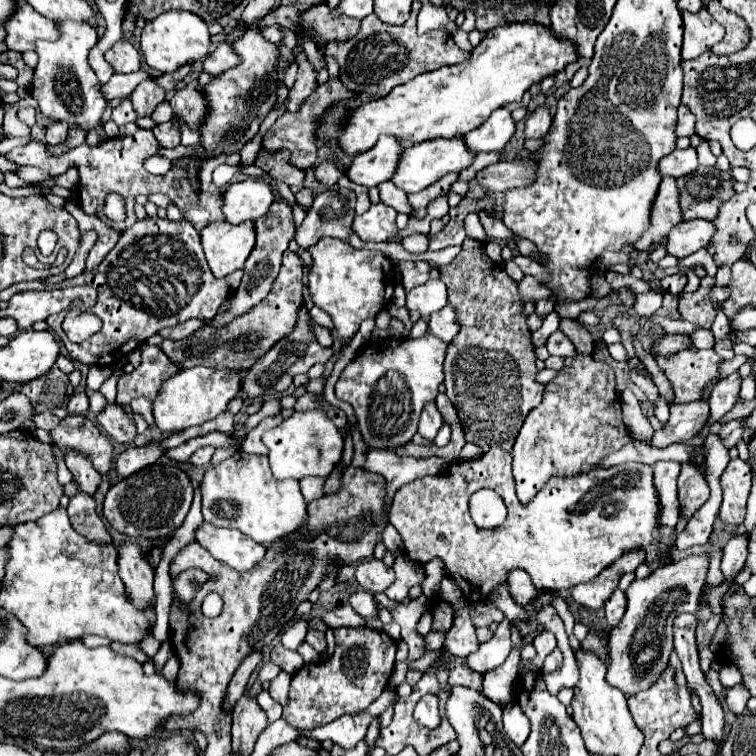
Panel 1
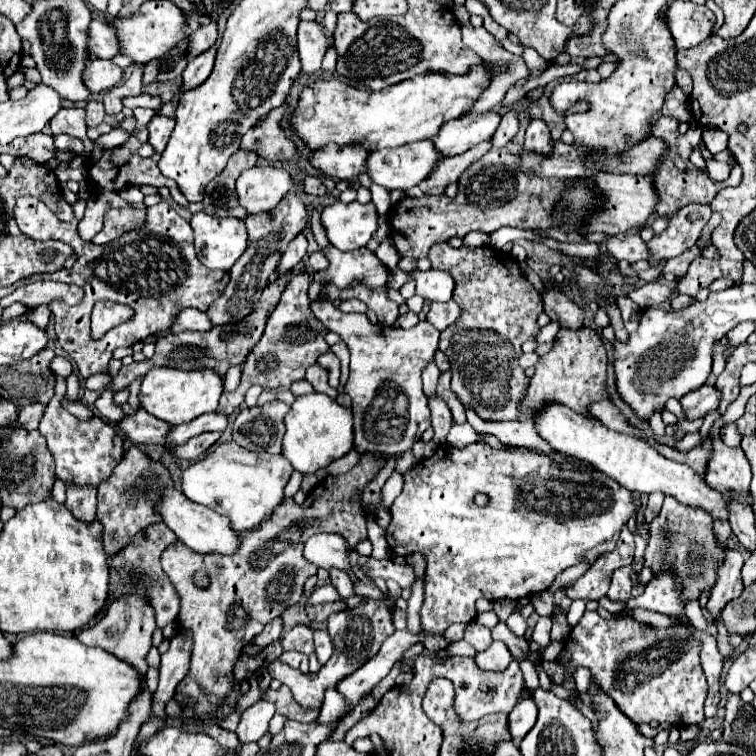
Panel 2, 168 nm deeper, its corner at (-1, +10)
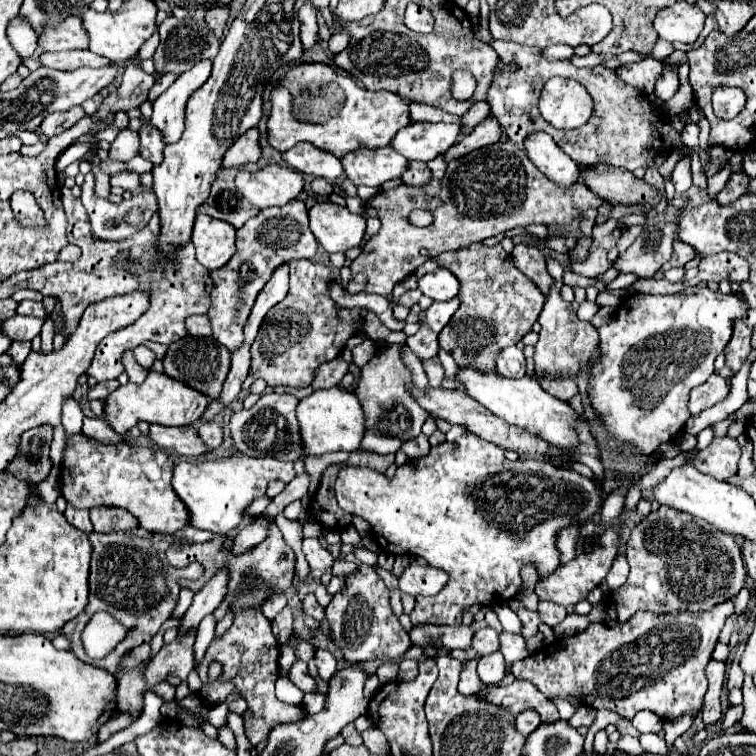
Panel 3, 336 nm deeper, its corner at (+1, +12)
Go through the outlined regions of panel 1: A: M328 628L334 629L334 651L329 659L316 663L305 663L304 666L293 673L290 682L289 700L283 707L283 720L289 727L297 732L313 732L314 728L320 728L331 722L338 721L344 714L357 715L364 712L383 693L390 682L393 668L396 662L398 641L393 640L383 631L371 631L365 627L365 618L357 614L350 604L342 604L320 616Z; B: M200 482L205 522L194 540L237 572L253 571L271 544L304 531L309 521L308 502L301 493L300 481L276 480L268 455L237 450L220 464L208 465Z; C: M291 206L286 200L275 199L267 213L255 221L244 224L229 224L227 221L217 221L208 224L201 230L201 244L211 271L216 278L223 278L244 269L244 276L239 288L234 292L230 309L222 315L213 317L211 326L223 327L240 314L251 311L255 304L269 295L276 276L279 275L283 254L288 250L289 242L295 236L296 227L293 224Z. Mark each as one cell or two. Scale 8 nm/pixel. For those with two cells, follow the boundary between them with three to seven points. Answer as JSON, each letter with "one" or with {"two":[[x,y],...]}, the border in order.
{"A":{"two":[[364,627],[338,626],[333,628]]},"B":{"two":[[205,521],[213,525],[235,528],[242,531],[267,549]]},"C":{"two":[[254,221],[255,242],[244,261],[244,268]]}}

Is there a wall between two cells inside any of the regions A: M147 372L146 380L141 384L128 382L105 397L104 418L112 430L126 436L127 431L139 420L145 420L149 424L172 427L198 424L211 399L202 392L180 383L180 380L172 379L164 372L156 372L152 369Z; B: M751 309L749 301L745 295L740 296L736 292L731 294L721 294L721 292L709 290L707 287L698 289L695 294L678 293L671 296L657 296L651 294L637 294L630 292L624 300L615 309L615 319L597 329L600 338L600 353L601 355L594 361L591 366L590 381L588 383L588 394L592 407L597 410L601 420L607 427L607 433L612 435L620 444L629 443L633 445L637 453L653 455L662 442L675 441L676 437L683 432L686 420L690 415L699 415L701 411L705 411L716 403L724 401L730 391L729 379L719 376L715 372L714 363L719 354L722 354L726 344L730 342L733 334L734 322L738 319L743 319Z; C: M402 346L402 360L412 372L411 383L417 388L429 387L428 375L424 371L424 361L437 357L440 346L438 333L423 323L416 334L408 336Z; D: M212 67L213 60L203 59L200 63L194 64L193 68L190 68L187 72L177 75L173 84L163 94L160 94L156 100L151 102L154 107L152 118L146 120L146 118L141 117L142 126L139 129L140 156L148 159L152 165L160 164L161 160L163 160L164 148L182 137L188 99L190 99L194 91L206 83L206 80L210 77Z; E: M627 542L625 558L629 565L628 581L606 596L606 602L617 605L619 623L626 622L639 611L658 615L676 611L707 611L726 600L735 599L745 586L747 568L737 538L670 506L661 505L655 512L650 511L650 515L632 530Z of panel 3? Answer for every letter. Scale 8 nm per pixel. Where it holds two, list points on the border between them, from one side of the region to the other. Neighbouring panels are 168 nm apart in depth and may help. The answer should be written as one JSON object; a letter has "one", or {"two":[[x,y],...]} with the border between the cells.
{"A":"one","B":{"two":[[715,372],[689,392],[686,405],[687,410],[691,414]]},"C":{"two":[[405,341],[407,347],[422,363]]},"D":{"two":[[150,120],[149,122],[160,133],[166,145]]},"E":"one"}

